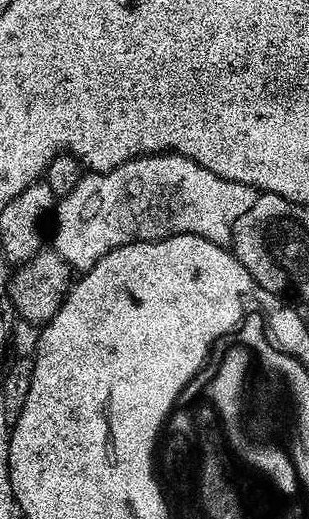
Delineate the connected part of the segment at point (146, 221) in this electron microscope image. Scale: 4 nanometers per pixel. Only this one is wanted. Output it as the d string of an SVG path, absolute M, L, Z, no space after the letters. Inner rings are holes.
M157 153L141 155L122 163L109 173L85 172L79 182L66 196L59 198L54 206L56 222L50 225L50 245L73 270L83 271L94 267L102 255L123 245L141 241L161 241L174 235L198 235L210 239L212 245L227 246L232 240L232 228L241 215L254 207L257 190L237 181L227 181L191 161L181 153Z

